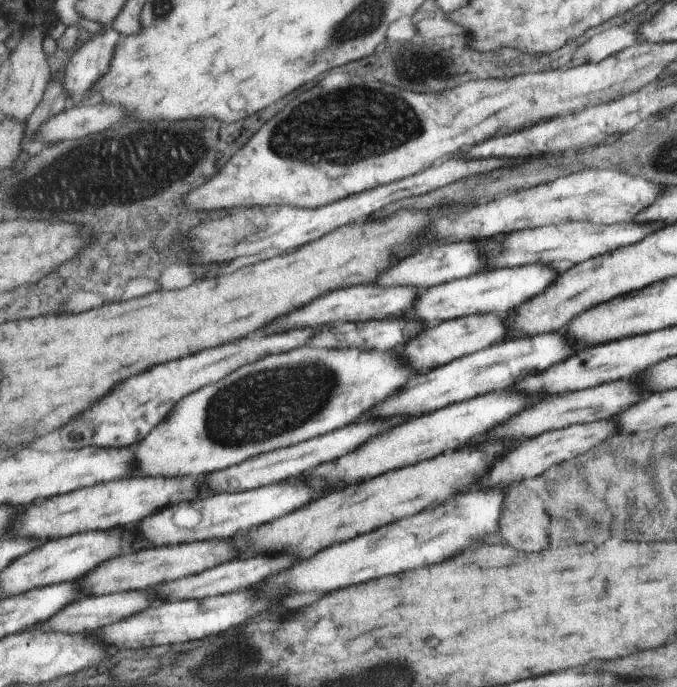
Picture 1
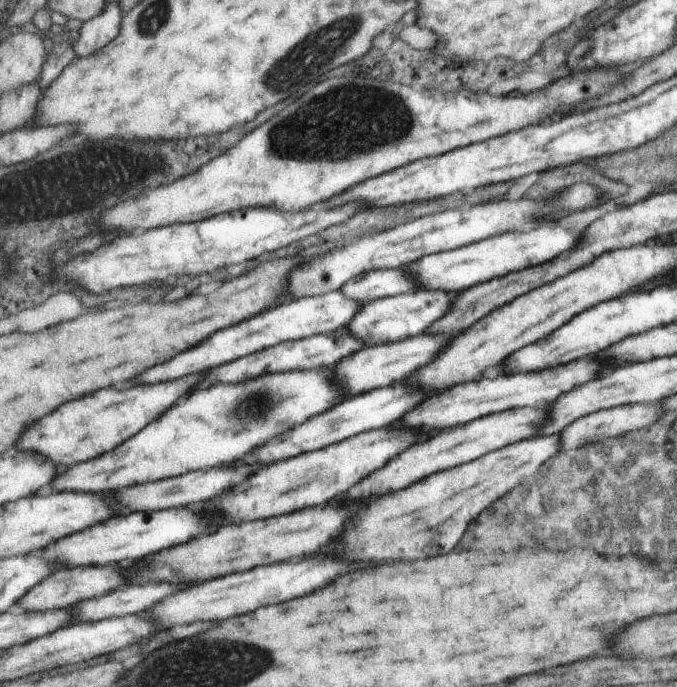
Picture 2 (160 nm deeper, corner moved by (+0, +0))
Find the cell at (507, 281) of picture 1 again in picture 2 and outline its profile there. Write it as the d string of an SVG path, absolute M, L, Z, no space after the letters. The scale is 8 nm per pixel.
M415 290L394 297L385 297L367 303L365 309L359 312L357 318L351 319L344 330L354 335L356 339L362 339L367 347L409 340L445 316L451 310L452 302L458 294L447 291Z

